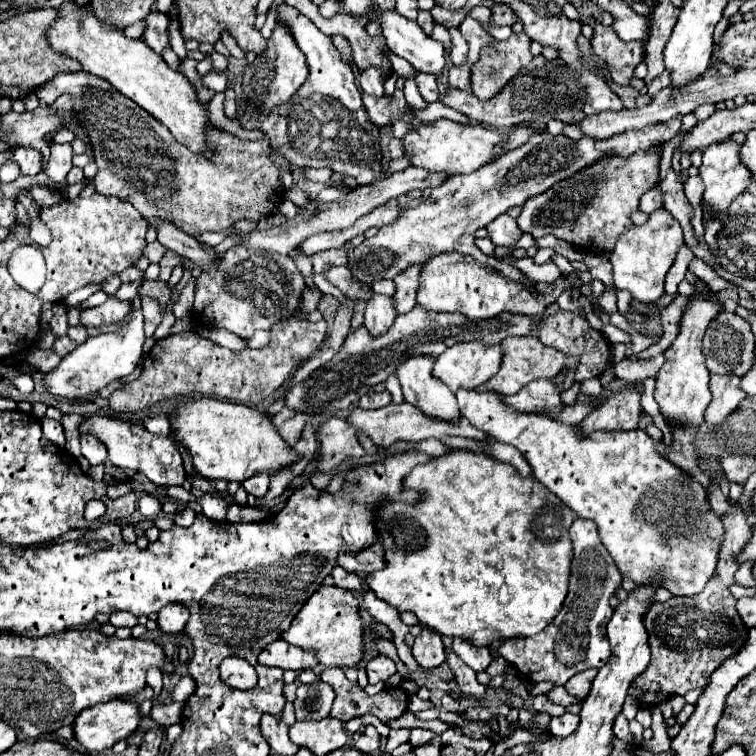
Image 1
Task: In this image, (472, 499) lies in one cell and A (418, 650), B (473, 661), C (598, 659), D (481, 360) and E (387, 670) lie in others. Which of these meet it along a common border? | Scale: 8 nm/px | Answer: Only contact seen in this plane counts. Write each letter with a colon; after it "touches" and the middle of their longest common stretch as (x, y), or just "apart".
A: touches (433, 629)
B: touches (470, 642)
C: touches (567, 590)
D: apart
E: apart

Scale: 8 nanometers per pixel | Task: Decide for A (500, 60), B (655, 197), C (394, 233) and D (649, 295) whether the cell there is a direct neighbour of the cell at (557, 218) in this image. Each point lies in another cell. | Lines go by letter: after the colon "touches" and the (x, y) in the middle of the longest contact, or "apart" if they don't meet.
A: apart
B: touches (643, 194)
C: touches (581, 170)
D: touches (618, 238)

